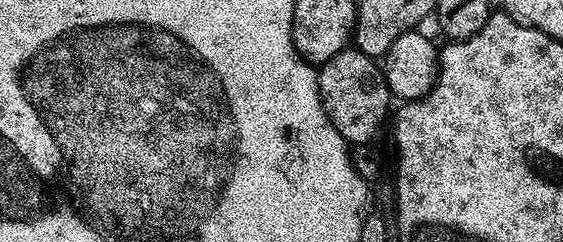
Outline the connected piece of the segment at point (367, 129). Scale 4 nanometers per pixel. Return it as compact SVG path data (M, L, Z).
M355 47L339 51L317 69L317 82L321 105L331 119L335 131L343 135L350 146L368 145L376 142L381 124L386 124L391 113L391 94L385 78L385 70L374 58L363 55Z

